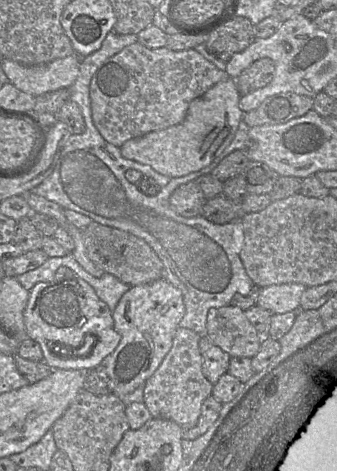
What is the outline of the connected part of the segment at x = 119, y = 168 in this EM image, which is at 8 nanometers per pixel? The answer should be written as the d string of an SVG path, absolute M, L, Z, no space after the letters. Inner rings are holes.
M112 29L99 50L86 57L79 56L79 75L69 91L70 100L76 102L81 109L86 125L85 132L72 134L68 138L59 152L53 172L31 191L56 202L64 209L84 214L93 221L127 231L146 241L163 263L163 278L182 292L185 315L179 326L206 336L210 309L231 305L236 293L247 295L254 287L240 258L244 244L242 218L222 225L212 223L203 216L186 218L172 209L169 199L180 185L210 174L233 151L245 150L250 127L242 119L231 143L208 166L185 176L171 178L156 196L143 194L125 176L127 170L135 168L133 163L139 162L124 158L119 147L102 137L92 119L90 100L90 83L99 67L124 47L135 42L138 42L137 34L118 34Z

